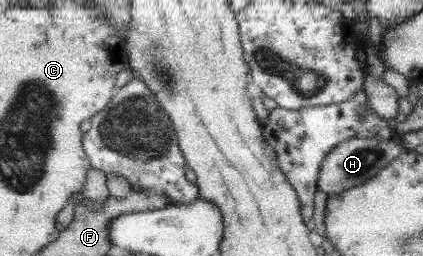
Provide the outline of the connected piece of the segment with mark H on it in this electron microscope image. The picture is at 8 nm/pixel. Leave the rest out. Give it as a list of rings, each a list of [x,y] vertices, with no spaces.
[[[398,136],[391,140],[368,140],[363,138],[348,139],[342,145],[331,150],[322,163],[319,174],[318,189],[328,195],[328,199],[340,191],[350,190],[363,185],[368,179],[374,178],[383,168],[398,158],[405,148]]]

